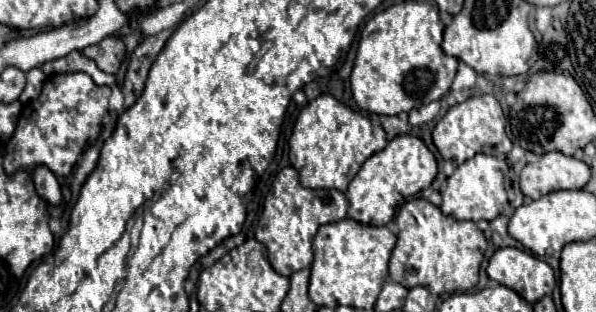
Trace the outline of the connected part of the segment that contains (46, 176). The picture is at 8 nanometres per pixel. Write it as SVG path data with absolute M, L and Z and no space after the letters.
M38 166L38 168L34 168L32 178L34 178L34 184L36 184L38 196L40 196L44 202L48 202L48 204L58 206L60 200L62 200L62 194L60 194L60 184L58 184L56 176L54 176L48 168Z

